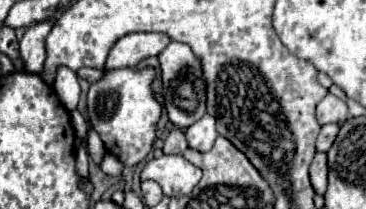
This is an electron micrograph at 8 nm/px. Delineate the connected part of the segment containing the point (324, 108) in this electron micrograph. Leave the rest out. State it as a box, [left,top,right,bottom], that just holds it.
[316,93,350,125]

